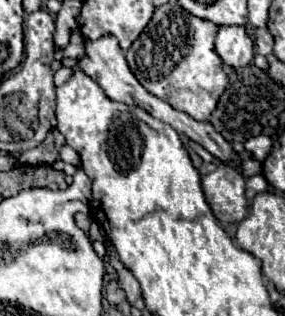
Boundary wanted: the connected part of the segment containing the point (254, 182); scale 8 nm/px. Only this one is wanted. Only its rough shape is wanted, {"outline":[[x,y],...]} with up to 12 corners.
{"outline":[[261,174],[247,178],[247,200],[267,190]]}

